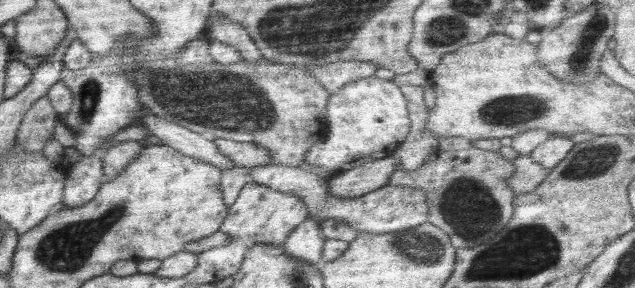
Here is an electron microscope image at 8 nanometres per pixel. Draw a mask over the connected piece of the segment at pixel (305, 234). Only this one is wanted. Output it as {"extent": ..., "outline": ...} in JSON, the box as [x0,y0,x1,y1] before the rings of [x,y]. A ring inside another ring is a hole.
{"extent":[284,216,324,264],"outline":[[[308,216],[289,234],[284,248],[288,256],[319,264],[323,250],[324,238],[321,236],[321,222]]]}

